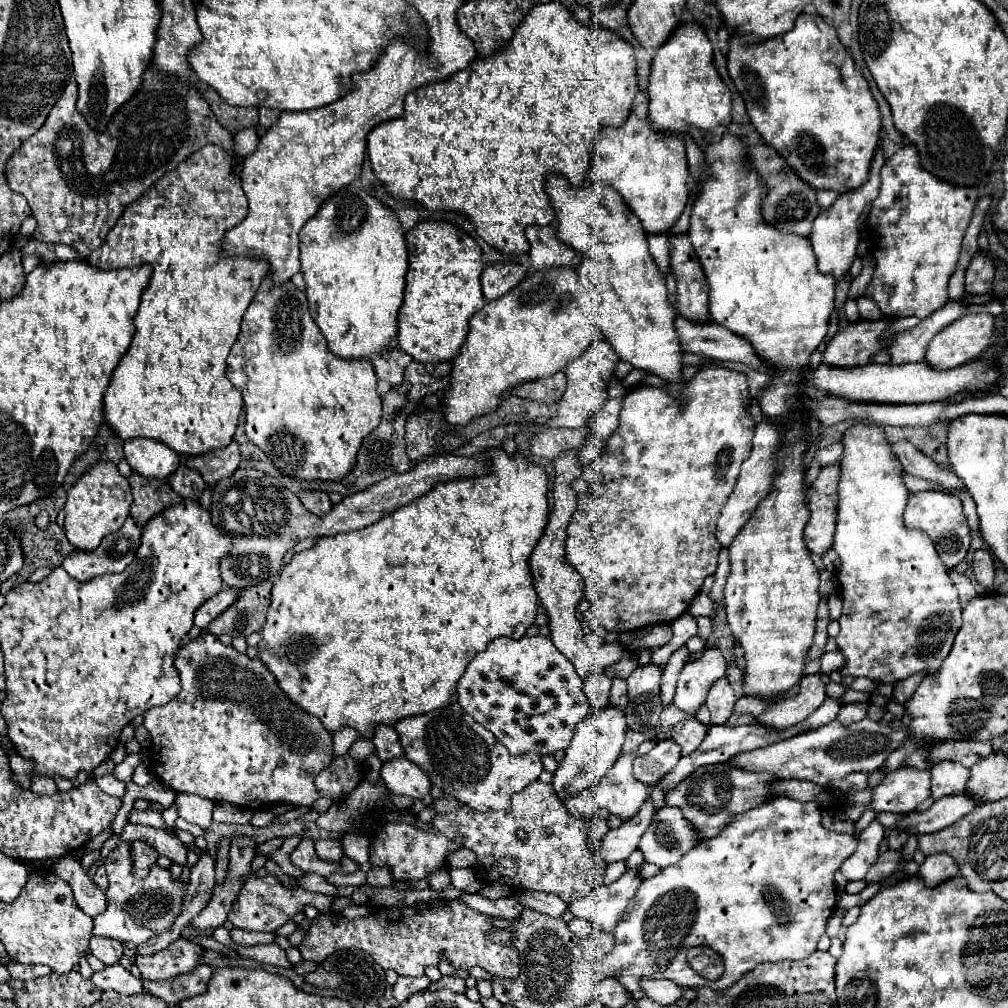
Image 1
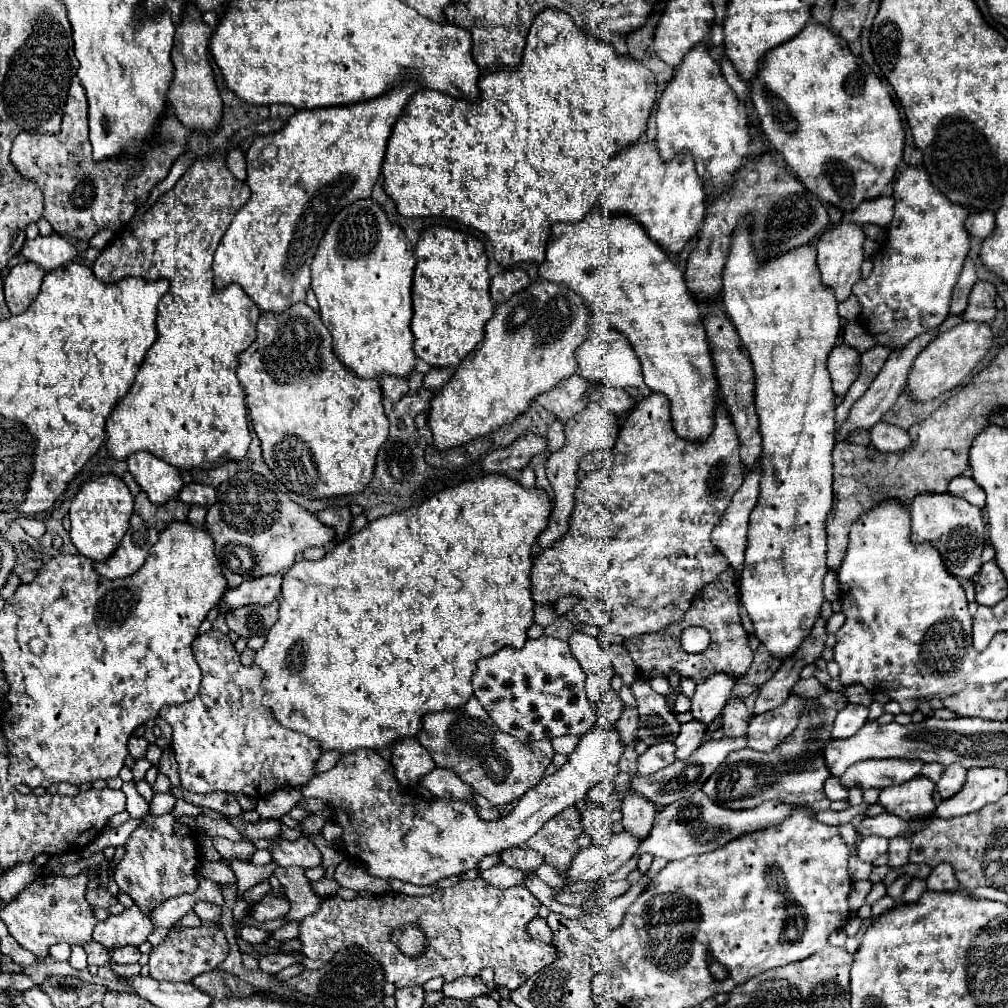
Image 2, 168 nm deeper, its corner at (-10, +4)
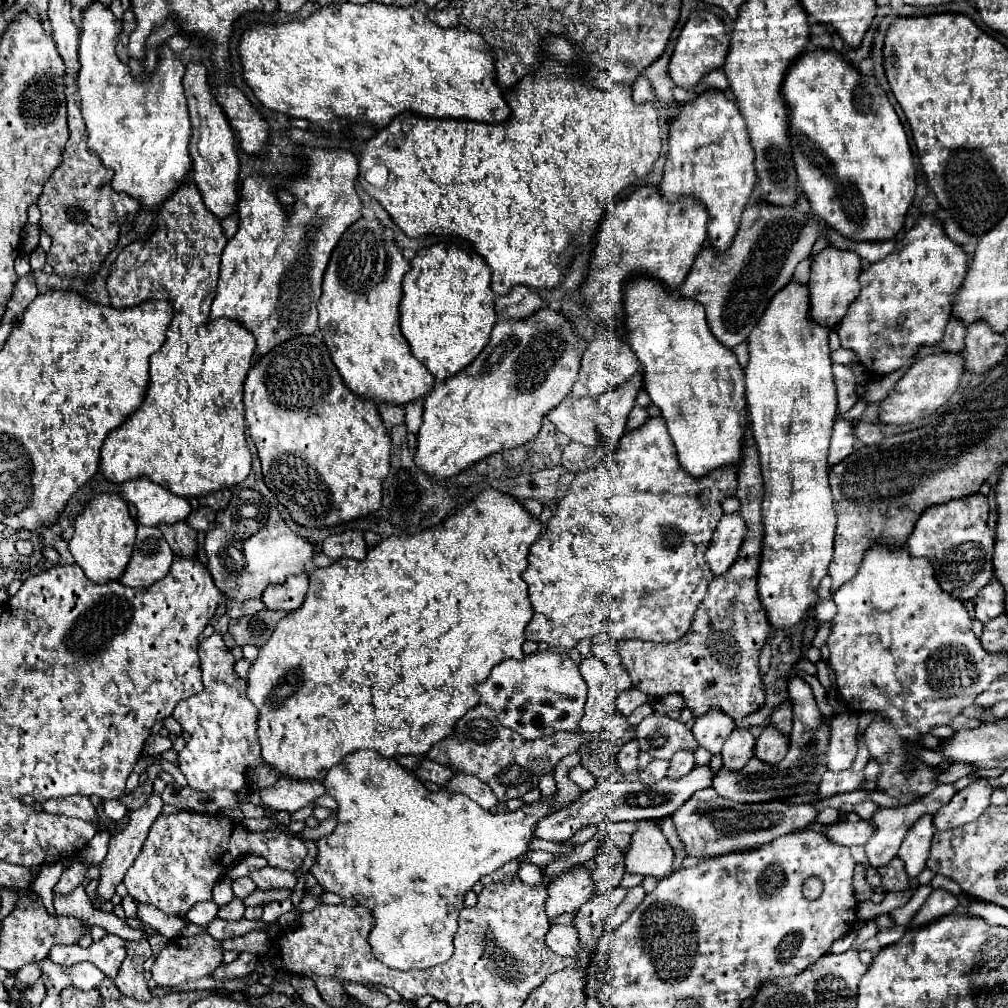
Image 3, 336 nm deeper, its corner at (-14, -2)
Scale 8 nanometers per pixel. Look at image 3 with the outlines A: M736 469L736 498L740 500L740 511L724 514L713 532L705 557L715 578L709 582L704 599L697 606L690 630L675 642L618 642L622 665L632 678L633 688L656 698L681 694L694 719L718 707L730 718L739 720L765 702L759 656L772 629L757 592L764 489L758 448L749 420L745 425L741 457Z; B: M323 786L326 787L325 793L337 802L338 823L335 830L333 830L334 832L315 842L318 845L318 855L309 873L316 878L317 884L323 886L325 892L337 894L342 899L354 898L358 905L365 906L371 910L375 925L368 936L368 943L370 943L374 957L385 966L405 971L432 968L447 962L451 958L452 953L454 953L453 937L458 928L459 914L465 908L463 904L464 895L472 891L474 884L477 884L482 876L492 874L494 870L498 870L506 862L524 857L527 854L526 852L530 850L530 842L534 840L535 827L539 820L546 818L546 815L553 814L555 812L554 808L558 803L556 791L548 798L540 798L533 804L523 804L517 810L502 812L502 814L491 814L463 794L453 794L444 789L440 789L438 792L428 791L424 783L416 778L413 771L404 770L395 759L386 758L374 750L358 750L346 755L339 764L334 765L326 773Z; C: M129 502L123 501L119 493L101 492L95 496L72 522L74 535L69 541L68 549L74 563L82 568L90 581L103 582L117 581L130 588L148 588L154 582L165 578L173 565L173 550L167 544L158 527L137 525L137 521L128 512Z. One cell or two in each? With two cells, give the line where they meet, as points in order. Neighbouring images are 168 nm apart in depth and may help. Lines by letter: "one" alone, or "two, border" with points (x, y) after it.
A: two, border (739, 511), (746, 525), (745, 537), (732, 565), (724, 573), (715, 576)
B: one
C: two, border (137, 525), (129, 560), (117, 580)

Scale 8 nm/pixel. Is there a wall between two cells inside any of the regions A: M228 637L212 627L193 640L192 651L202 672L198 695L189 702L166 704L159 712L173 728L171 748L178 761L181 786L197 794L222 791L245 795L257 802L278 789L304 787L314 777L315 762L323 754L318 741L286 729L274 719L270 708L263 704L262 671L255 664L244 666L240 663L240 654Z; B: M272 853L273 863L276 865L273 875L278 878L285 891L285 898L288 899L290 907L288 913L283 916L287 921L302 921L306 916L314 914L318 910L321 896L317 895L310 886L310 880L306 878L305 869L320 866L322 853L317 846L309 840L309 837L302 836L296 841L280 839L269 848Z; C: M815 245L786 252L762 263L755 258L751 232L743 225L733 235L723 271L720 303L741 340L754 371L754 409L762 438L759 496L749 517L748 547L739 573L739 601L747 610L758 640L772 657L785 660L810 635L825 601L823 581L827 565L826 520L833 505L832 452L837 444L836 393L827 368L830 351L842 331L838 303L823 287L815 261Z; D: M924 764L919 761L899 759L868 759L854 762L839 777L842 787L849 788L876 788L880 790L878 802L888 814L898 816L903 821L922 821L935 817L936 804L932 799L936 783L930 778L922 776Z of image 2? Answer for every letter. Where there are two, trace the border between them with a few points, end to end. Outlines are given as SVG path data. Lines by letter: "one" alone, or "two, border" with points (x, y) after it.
A: one
B: two, border (276, 865), (297, 865), (304, 869)
C: one
D: two, border (920, 775), (918, 774), (902, 783), (883, 787), (880, 790)

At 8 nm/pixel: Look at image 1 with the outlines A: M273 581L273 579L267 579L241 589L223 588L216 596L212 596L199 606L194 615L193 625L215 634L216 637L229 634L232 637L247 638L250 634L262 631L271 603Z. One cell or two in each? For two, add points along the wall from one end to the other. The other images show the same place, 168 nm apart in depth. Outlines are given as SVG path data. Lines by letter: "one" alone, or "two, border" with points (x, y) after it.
A: two, border (239, 589), (237, 597), (233, 602), (206, 629)

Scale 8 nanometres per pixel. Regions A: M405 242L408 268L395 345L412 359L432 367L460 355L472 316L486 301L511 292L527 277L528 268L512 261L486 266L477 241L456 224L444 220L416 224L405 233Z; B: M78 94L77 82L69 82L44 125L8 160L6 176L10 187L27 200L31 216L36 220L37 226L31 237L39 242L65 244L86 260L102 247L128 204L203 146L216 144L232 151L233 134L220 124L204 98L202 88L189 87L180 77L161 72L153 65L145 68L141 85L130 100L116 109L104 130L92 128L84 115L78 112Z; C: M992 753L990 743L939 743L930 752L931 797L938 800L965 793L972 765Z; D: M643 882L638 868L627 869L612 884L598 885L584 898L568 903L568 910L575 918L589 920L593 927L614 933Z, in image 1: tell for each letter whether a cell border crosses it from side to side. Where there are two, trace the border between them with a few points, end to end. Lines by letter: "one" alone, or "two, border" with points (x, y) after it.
A: two, border (486, 266), (481, 271), (479, 277), (485, 301)
B: one
C: two, border (931, 765), (942, 759), (954, 759), (962, 762), (969, 769)
D: one

